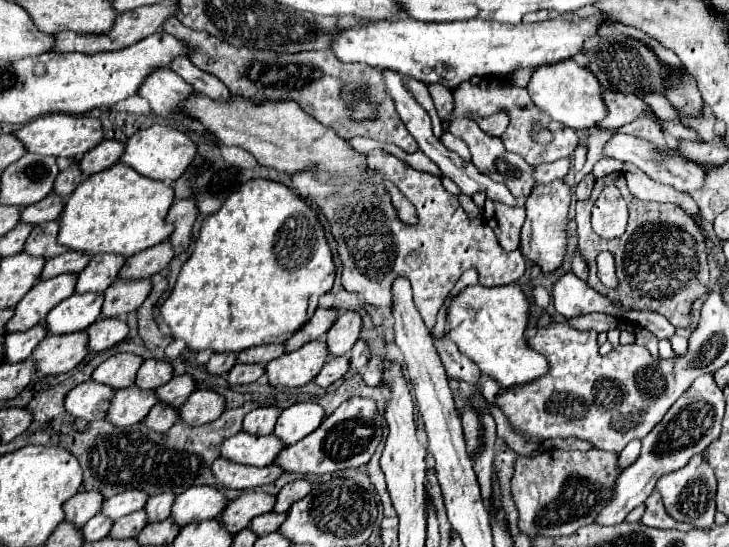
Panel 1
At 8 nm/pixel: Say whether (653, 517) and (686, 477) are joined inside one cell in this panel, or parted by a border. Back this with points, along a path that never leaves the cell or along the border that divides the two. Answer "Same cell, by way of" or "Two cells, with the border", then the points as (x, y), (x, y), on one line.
Two cells, with the border (655, 490), (660, 492), (666, 513), (675, 520), (693, 525), (693, 528)

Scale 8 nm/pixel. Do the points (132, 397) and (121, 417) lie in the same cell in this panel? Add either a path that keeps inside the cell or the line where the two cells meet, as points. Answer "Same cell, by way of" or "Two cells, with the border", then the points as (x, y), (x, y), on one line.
Same cell, by way of (125, 420)

